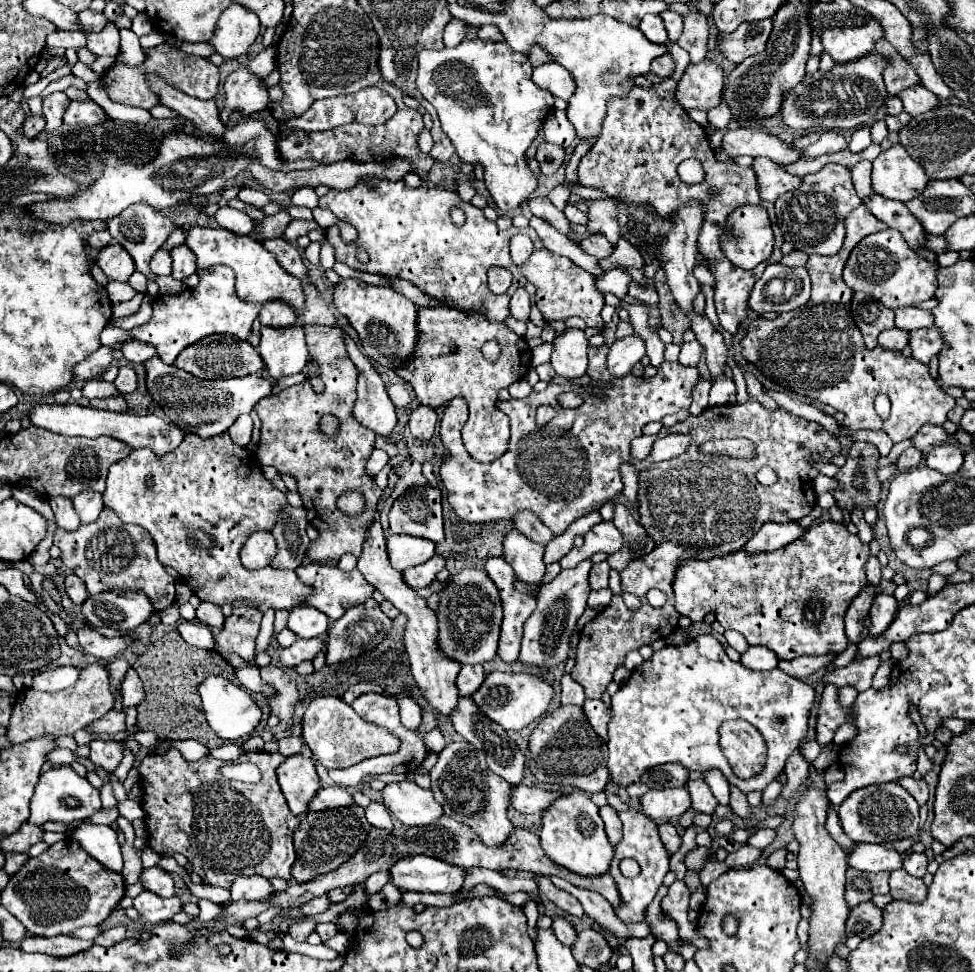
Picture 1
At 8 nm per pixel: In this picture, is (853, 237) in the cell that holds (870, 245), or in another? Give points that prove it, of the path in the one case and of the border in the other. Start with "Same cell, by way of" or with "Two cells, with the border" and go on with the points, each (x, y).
Two cells, with the border (854, 293), (845, 284), (842, 277), (845, 262), (847, 262), (851, 250), (865, 236), (886, 230), (888, 227)

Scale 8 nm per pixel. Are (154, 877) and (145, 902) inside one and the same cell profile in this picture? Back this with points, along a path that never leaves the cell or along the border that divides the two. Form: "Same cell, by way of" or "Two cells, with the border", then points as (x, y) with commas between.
Two cells, with the border (145, 889), (150, 890), (155, 894), (159, 894), (159, 896), (165, 898), (170, 898), (175, 895)

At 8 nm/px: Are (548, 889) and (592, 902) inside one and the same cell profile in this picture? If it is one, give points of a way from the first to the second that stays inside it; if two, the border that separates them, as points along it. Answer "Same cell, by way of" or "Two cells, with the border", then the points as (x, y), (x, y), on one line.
Two cells, with the border (550, 877), (557, 888), (566, 890), (575, 898), (578, 898), (578, 901), (583, 905), (585, 916)

